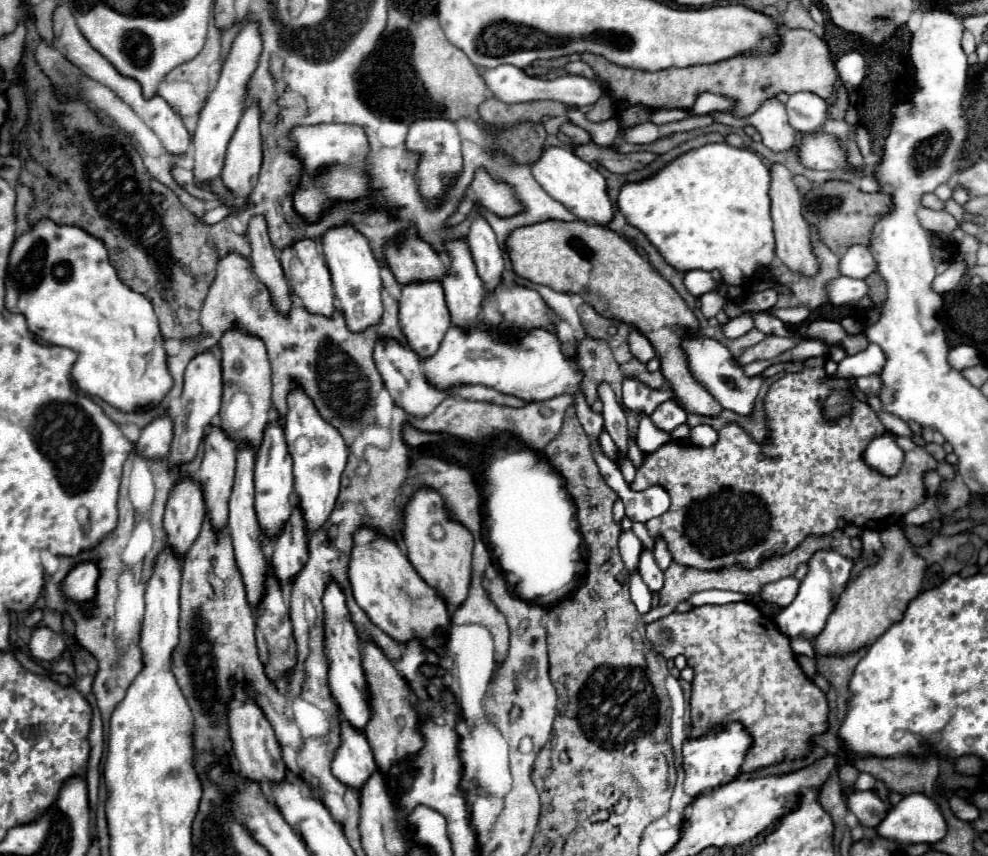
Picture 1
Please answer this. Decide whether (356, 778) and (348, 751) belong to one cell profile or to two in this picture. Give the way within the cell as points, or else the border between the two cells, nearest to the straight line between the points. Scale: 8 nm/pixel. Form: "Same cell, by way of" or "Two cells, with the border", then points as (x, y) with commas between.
Same cell, by way of (349, 766)

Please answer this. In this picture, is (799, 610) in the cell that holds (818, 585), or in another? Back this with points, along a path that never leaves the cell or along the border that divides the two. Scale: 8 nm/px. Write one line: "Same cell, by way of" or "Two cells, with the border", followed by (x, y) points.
Same cell, by way of (810, 598)

